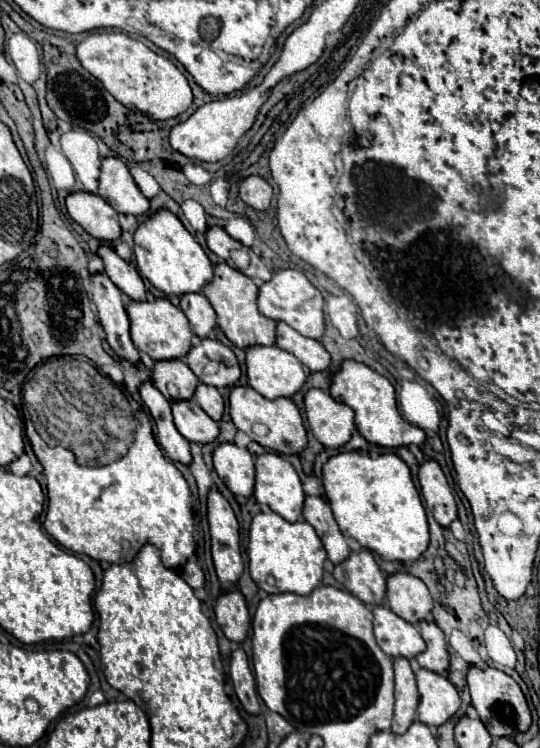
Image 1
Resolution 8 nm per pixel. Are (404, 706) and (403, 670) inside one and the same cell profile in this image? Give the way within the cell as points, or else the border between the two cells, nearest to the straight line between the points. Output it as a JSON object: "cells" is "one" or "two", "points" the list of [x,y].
{"cells":"one","points":[[404,686]]}

